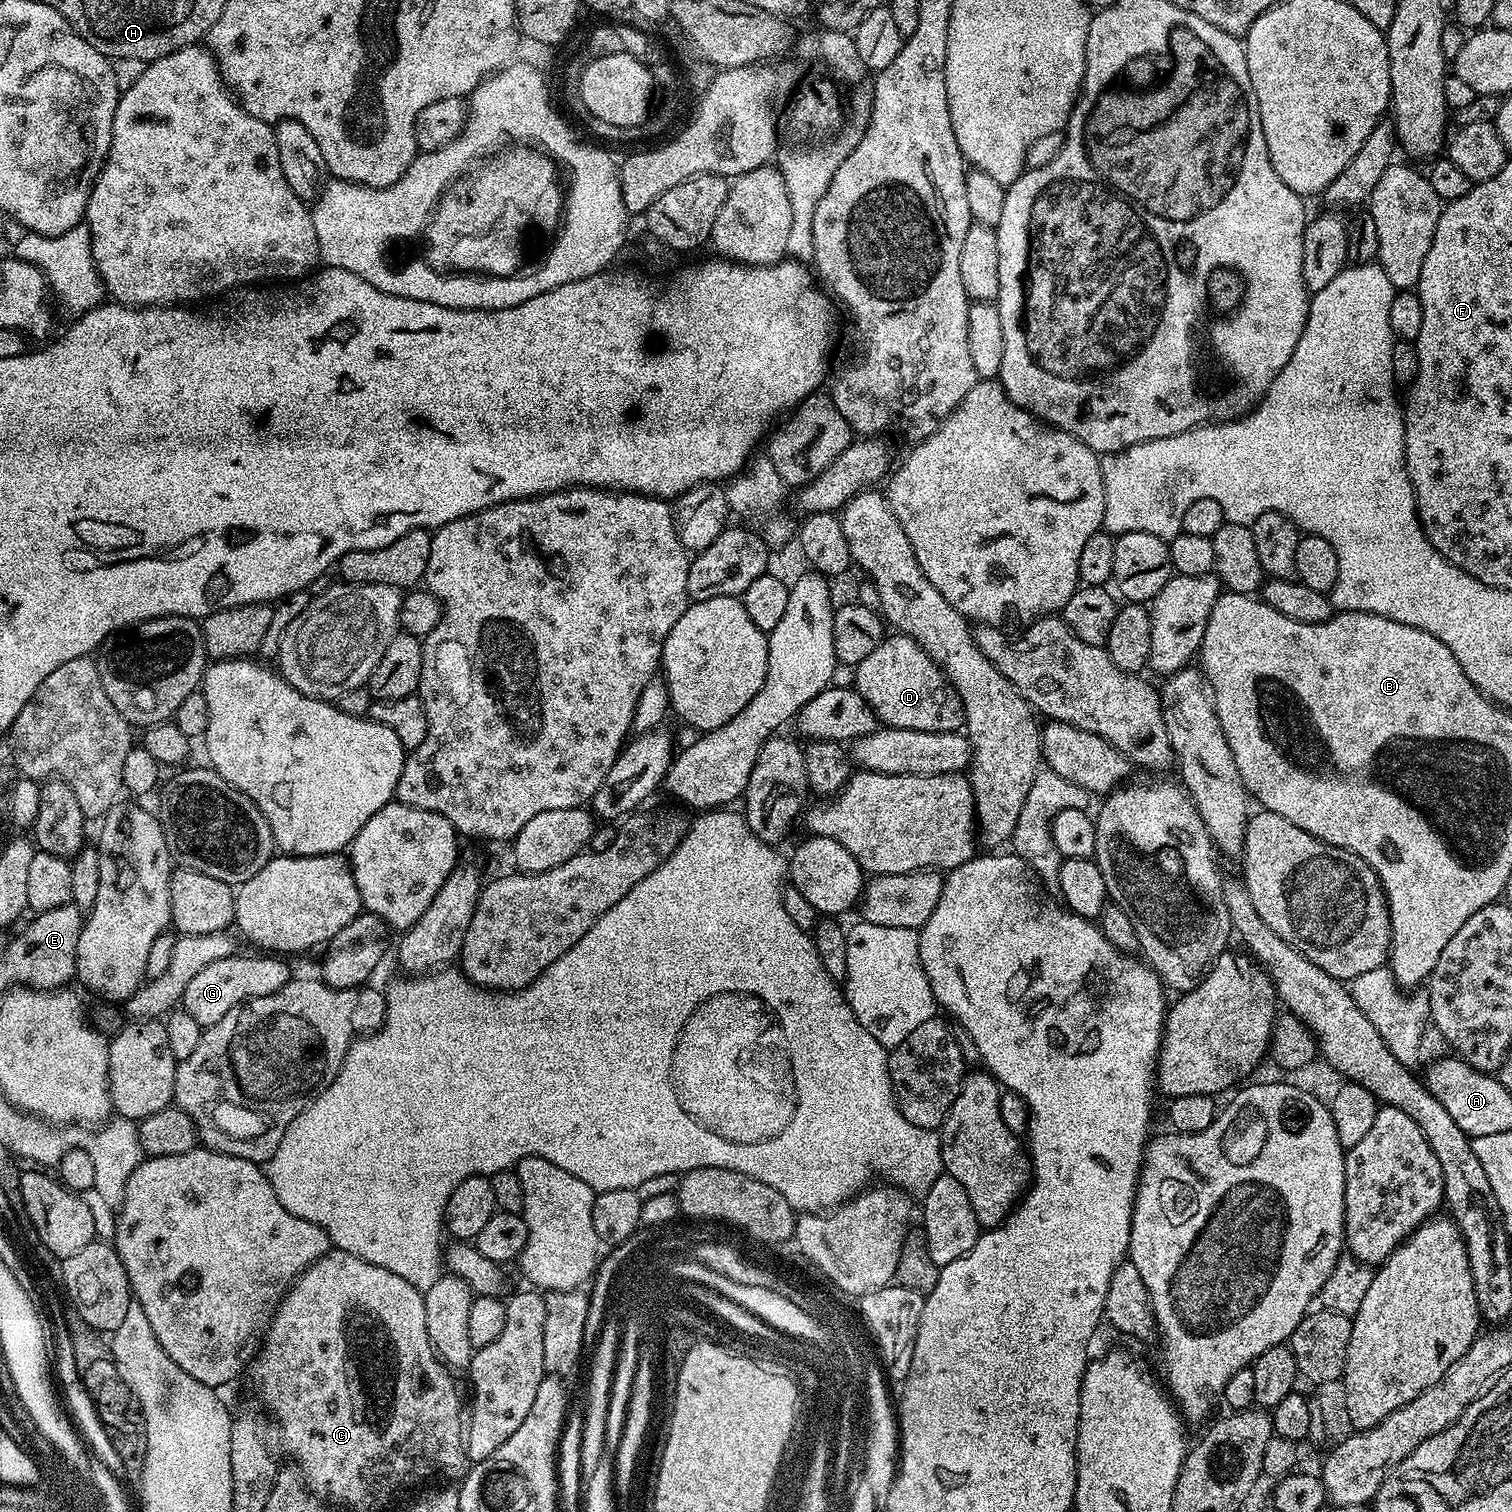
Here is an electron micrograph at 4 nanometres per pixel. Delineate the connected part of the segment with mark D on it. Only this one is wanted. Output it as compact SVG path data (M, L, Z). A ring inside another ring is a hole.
M902 634L891 635L885 635L880 644L874 646L874 650L870 650L870 654L866 654L866 658L862 658L860 664L855 665L856 684L854 688L860 693L860 699L872 709L881 725L886 726L888 721L892 720L887 726L889 728L899 728L901 724L908 724L906 730L922 730L923 732L955 729L961 723L962 716L943 673L935 662L908 637Z

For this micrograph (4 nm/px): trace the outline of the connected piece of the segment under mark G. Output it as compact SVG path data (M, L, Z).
M237 954L230 958L222 958L218 962L210 962L206 970L201 970L198 975L190 981L190 986L186 986L184 999L182 1001L183 1011L198 1022L201 1029L212 1028L230 1010L234 1010L240 1004L247 1004L249 1000L274 994L288 985L293 979L294 972L288 969L287 959L276 954L256 954L260 956L243 956Z

